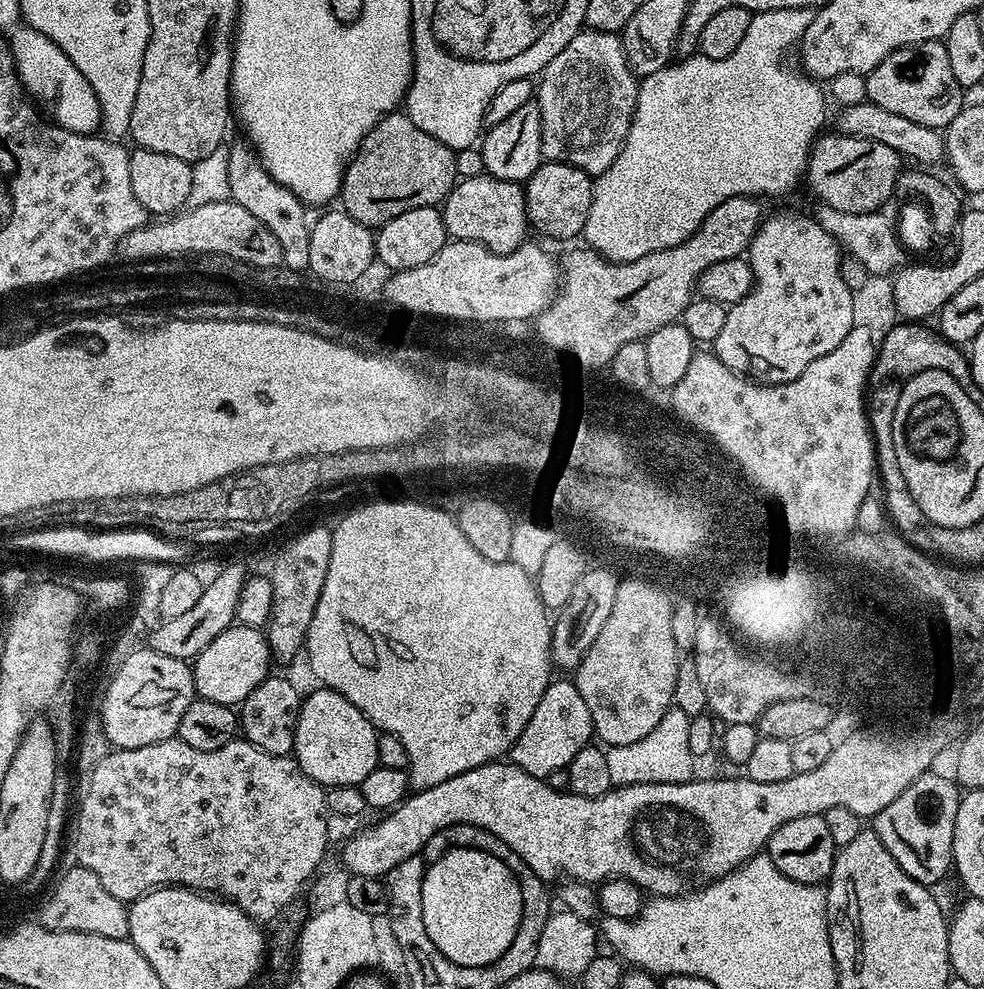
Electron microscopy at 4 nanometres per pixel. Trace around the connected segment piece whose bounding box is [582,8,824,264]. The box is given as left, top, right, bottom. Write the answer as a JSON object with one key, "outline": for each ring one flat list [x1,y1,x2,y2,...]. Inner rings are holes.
{"outline":[[782,8,755,13,750,22,750,30,746,30,746,38,742,38,738,50,734,50,734,54,730,54,730,58,715,60,693,54,679,59,678,64,671,63,667,68,658,70,639,81,636,90,636,108,630,113,628,132,624,135,624,143,620,145,620,153,605,172,595,177,592,185,592,205,582,233,583,239,588,239,585,240,587,247,605,256,608,260,625,264,631,260,642,258,646,254,673,248,683,240,688,240,702,226,702,222,708,217,710,210,722,206,722,202,726,202,726,198,735,196,760,198,763,197,763,192,788,192,799,180,801,183,806,172,808,154,821,131,821,129,819,130,820,123,824,120,824,96,820,93,821,85,811,76,801,74,799,71,791,72,784,65,784,52,790,51,791,48,793,51,794,46,799,45,800,39,803,38,810,26,813,15,813,9,810,8]]}

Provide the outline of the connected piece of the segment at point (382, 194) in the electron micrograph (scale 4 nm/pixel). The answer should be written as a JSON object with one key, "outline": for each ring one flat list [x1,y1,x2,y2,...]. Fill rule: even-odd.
{"outline":[[403,111,383,116,368,131,360,149,344,169,338,197,343,211,373,230,379,230,390,218,406,214,406,210,434,208,443,205,456,187,456,152,438,138,430,138,426,130,414,126]]}

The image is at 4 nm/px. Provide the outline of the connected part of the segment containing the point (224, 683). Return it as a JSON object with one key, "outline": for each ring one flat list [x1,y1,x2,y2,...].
{"outline":[[243,623,222,630,206,650,202,650,194,661,196,673,196,694,201,700,218,702,229,706,239,705,270,675,268,668,274,664,271,649,268,646,267,635,259,627,248,627]]}

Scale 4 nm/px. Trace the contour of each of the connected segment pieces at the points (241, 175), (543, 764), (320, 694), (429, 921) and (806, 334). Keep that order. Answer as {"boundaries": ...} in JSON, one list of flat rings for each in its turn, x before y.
{"boundaries":[[[246,144,230,148,228,152,231,199,236,204,249,210,259,221,267,226,278,237,281,246,287,253,309,250,309,234,311,232,305,205,286,187,282,187,260,164,255,151]],[[556,678,542,694,530,722,526,722,526,730,518,734,510,760,531,776,547,778,552,771,568,768,575,755,590,744,593,736,592,711,586,704,586,698,582,698,578,686,571,679]],[[320,686,317,689,317,692,312,692,309,696,307,693,300,702,294,759,314,783,325,789,351,784,358,786,362,778,366,778,366,774,370,774,370,770,374,770,379,765,378,742,376,741,378,729,376,725,368,721,368,717,362,710,358,710,354,702,350,702,333,688]],[[451,848,437,860,431,861,424,873,424,881,422,882,422,918,426,922,426,934,430,934,430,942,434,942,434,946,438,946,438,950,442,950,442,954,446,954,446,958,450,958,450,962,458,962,462,966,486,966,490,962,494,962,502,954,506,954,506,950,514,942,514,934,518,934,516,922,522,918,521,896,522,890,516,886,516,875,498,857,482,850]],[[776,212,773,216,765,215,760,221,760,227,752,235,752,243,749,244,746,253,748,265,752,267,752,289,748,291,746,298,729,307,726,322,722,325,722,334,718,334,714,345,717,358,735,372,743,372,752,378,763,378,769,384,783,384,786,380,798,378,798,374,802,374,802,370,806,370,806,366,810,366,814,358,822,358,822,354,830,354,830,350,834,350,834,346,838,346,838,342,842,342,842,338,846,338,846,334,850,334,850,330,855,325,854,288,852,284,850,286,844,281,844,272,840,269,840,254,842,255,842,247,839,241,829,234,827,227,821,221,819,224,818,221,811,220,800,212]]]}

